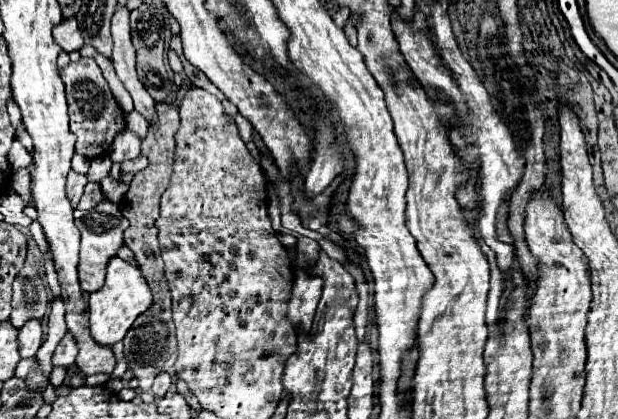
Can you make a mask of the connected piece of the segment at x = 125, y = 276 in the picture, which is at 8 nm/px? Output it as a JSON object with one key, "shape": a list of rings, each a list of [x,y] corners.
{"shape":[[[111,258],[107,264],[107,278],[103,288],[89,294],[89,320],[91,320],[91,336],[97,344],[113,346],[123,340],[135,318],[151,306],[151,290],[147,280],[143,278],[139,266],[129,264],[121,258]]]}

